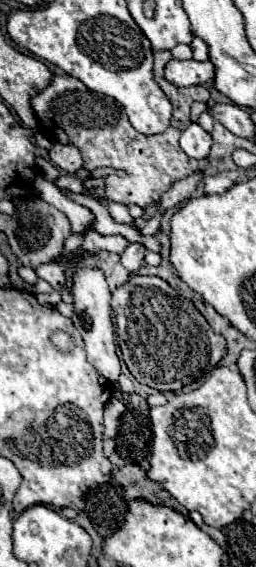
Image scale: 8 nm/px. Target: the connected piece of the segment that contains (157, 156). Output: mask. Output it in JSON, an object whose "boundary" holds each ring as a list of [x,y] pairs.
{"boundary":[[[169,50],[155,52],[155,80],[159,82],[161,90],[173,98],[173,108],[175,108],[171,126],[167,128],[167,132],[157,134],[157,136],[139,134],[127,122],[127,114],[123,114],[123,108],[113,98],[87,90],[87,86],[83,86],[83,82],[79,82],[77,78],[73,78],[69,74],[53,76],[51,84],[45,90],[41,90],[37,96],[31,98],[35,114],[41,120],[39,130],[49,140],[75,144],[81,150],[85,170],[111,166],[111,168],[127,172],[125,176],[129,176],[129,180],[133,182],[133,190],[129,190],[127,200],[125,200],[127,206],[137,204],[137,206],[145,208],[149,204],[155,204],[171,188],[173,182],[191,176],[195,170],[207,168],[207,160],[191,162],[191,158],[187,158],[187,154],[183,154],[183,150],[179,146],[181,132],[191,124],[189,106],[195,100],[201,100],[201,102],[209,100],[209,96],[205,96],[207,88],[205,86],[179,88],[179,86],[173,86],[171,82],[167,82],[163,68],[169,60],[173,60]]]}

